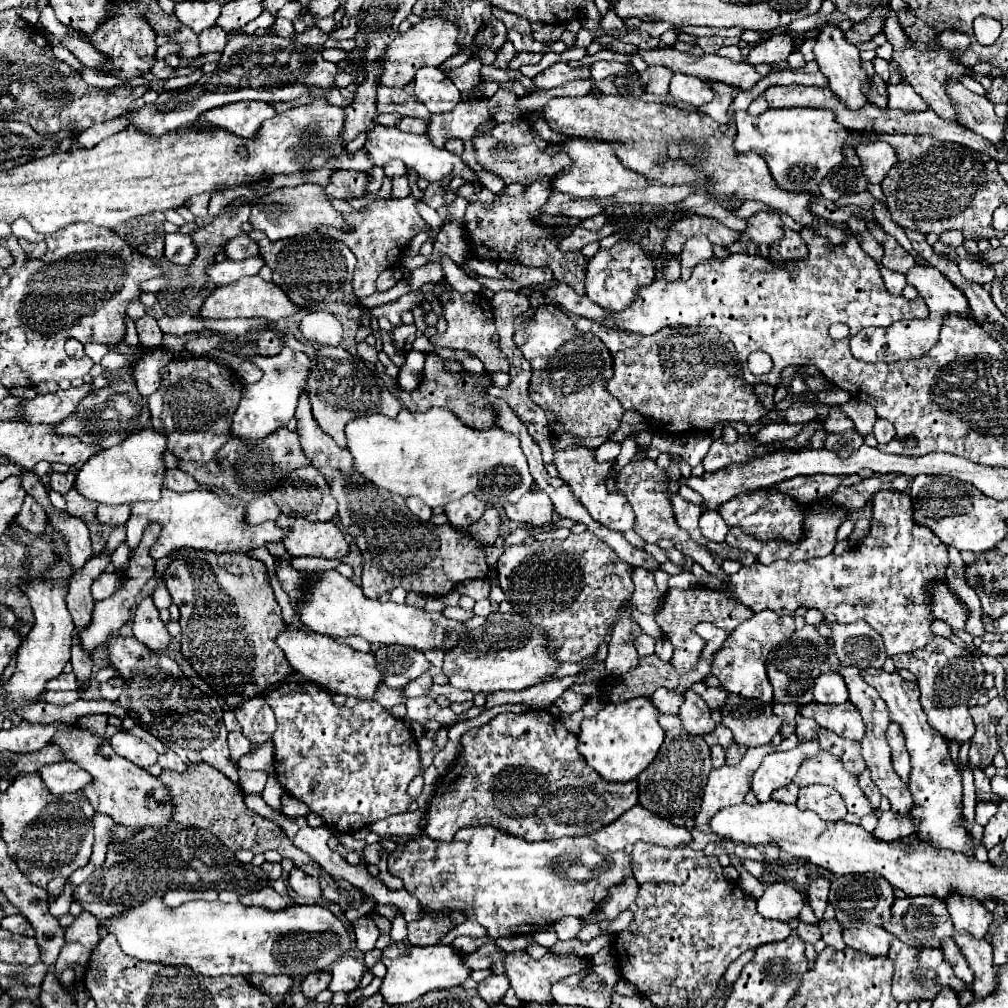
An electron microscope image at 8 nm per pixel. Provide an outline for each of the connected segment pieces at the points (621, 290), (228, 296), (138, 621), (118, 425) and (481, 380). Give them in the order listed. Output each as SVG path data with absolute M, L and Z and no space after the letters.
M617 242L609 250L599 250L589 260L585 292L595 304L599 304L607 310L625 310L625 306L629 306L629 302L633 302L633 294L637 294L637 290L641 286L649 286L649 282L653 282L653 278L655 278L655 268L653 268L649 256L637 244Z
M261 276L241 278L233 284L219 286L201 306L203 318L265 318L269 322L279 322L279 320L293 318L299 312L301 312L301 306L289 302L289 296L283 294L279 286L273 286L273 282L267 282Z
M145 596L135 610L133 634L141 644L145 644L153 652L167 648L171 642L171 634L167 632L167 626L161 622L159 610L153 604L151 596Z
M123 382L123 384L113 384L113 386L105 386L101 390L91 392L85 400L81 400L81 404L77 406L75 414L71 414L67 420L63 420L57 430L61 434L71 434L81 438L87 444L99 444L103 446L103 450L121 444L127 436L135 434L137 430L147 428L149 424L149 406L147 406L147 398L143 398L135 384L131 382Z
M431 352L425 358L425 382L411 394L399 392L399 398L401 398L403 406L411 412L425 412L429 408L441 406L441 408L451 410L455 416L459 416L467 426L471 426L471 428L475 426L481 430L481 428L489 428L495 424L495 412L493 412L491 404L481 398L481 392L485 392L487 386L491 386L491 380L487 374L469 374L469 372L451 374L443 368L443 358L437 356L435 352Z

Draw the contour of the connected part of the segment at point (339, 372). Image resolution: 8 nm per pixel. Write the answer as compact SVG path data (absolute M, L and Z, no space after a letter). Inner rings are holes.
M325 346L313 358L313 368L309 374L309 400L313 406L313 418L323 432L333 436L337 446L345 446L345 424L353 418L365 414L383 414L395 418L401 410L401 402L389 392L383 380L367 376L379 376L375 370L367 368L357 356L347 352L341 346Z

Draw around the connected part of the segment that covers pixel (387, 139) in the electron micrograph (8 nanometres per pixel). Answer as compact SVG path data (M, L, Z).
M377 124L375 130L369 132L365 148L369 150L371 160L373 160L375 166L385 166L389 160L401 160L401 162L405 162L407 170L415 170L419 174L419 178L435 182L437 186L441 186L443 178L447 178L447 176L459 176L467 184L473 184L473 186L479 184L477 174L459 156L455 156L453 152L449 152L445 148L437 148L429 140L427 134L407 134L407 132L401 132L395 126L381 126L381 124Z

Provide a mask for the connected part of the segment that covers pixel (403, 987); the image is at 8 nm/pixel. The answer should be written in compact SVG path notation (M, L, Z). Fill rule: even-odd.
M391 944L383 950L381 962L385 962L387 974L383 978L379 992L383 994L387 1004L407 1004L407 1002L417 1000L419 996L423 996L429 990L459 986L471 974L471 968L465 964L465 954L453 946L443 946L443 944L425 946L425 948ZM403 952L407 952L407 954L403 954Z

